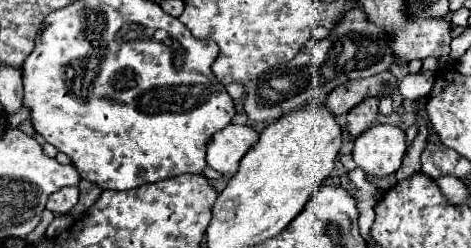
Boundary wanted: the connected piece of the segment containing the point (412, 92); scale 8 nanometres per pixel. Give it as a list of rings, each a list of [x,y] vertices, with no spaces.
[[[424,70],[418,74],[406,74],[404,80],[400,82],[398,90],[404,98],[418,100],[430,92],[430,88],[434,86],[434,76],[436,76],[436,72],[424,72]]]

